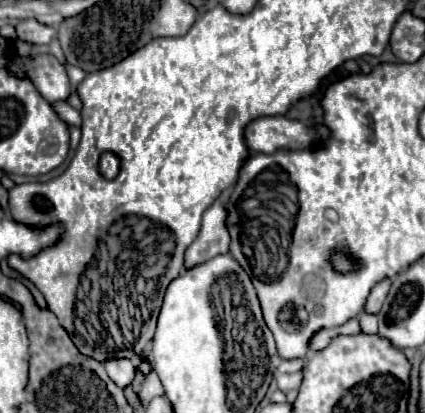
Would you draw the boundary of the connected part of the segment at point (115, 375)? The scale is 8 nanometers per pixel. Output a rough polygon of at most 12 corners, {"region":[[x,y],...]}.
{"region":[[127,358],[105,360],[109,378],[121,388],[135,378]]}

